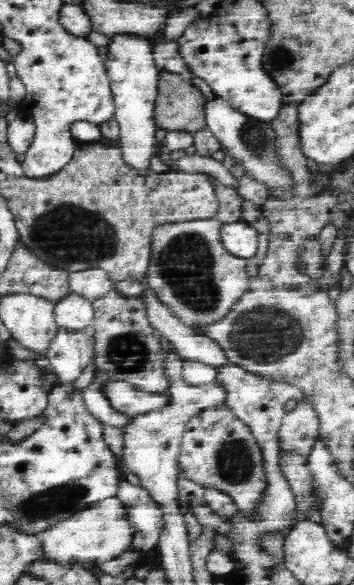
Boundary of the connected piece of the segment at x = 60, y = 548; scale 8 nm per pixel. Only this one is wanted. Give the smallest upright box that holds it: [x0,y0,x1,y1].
[42,496,133,566]

